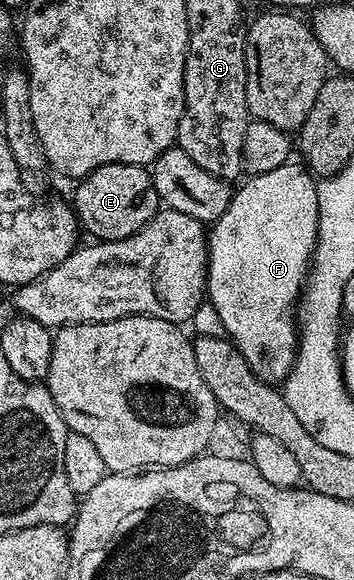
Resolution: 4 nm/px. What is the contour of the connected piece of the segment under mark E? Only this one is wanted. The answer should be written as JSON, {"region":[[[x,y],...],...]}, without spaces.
{"region":[[[103,164],[103,168],[95,168],[87,177],[76,183],[77,191],[71,197],[73,211],[77,213],[80,229],[94,234],[94,239],[110,242],[123,240],[143,224],[147,224],[156,216],[159,199],[155,192],[153,175],[144,166],[135,164]]]}

